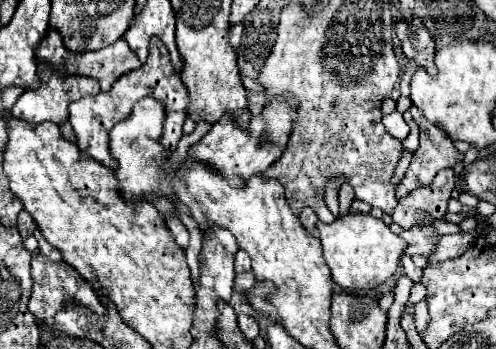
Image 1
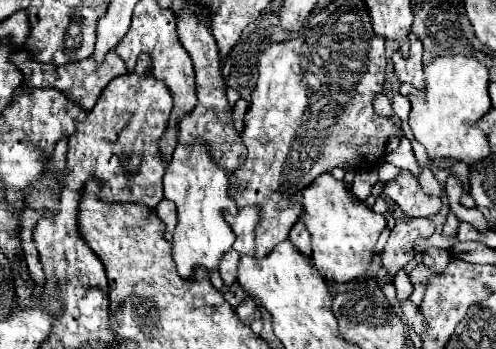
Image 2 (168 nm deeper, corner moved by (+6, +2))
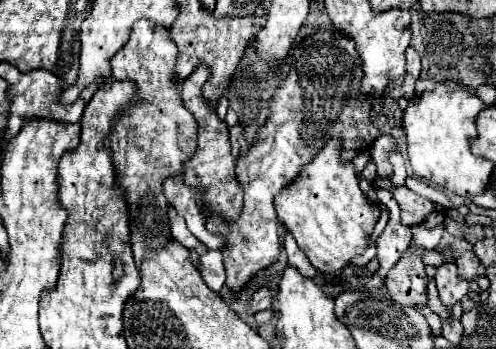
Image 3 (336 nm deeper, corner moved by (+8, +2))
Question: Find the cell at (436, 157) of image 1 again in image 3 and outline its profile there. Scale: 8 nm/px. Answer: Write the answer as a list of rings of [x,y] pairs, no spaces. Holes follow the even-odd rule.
[[[404,186],[402,188],[396,188],[396,192],[392,192],[396,202],[400,204],[400,210],[402,210],[402,222],[412,226],[412,224],[418,224],[422,222],[432,210],[434,210],[434,204],[410,190],[406,190]]]

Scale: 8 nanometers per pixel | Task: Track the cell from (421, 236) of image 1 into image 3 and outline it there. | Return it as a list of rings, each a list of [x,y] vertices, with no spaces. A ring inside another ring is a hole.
[[[442,264],[436,268],[436,276],[434,282],[438,286],[440,292],[440,300],[446,306],[454,306],[462,296],[466,296],[472,288],[478,288],[476,282],[468,282],[468,280],[460,280],[458,272],[456,272],[456,264]]]

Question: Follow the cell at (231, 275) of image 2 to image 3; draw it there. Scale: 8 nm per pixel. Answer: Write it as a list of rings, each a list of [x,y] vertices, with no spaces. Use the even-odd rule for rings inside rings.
[[[208,250],[206,254],[200,256],[200,272],[204,282],[214,290],[220,292],[220,288],[226,282],[226,270],[224,270],[224,258],[222,250]]]

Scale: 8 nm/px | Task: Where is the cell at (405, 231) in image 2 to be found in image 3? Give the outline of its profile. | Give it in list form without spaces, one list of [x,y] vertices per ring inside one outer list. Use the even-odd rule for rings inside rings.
[[[410,240],[410,246],[404,250],[400,260],[392,266],[392,270],[386,276],[386,288],[394,302],[418,306],[426,304],[426,274],[420,254],[424,252],[422,246],[418,246],[414,240]]]

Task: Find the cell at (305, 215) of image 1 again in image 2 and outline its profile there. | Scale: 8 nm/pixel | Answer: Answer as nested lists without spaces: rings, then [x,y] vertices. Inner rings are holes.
[[[298,220],[298,222],[294,224],[294,228],[292,228],[292,232],[290,232],[290,242],[294,244],[294,248],[296,248],[300,254],[304,254],[304,256],[310,258],[310,234],[308,234],[308,230],[306,230],[306,226],[304,226],[302,220]]]

